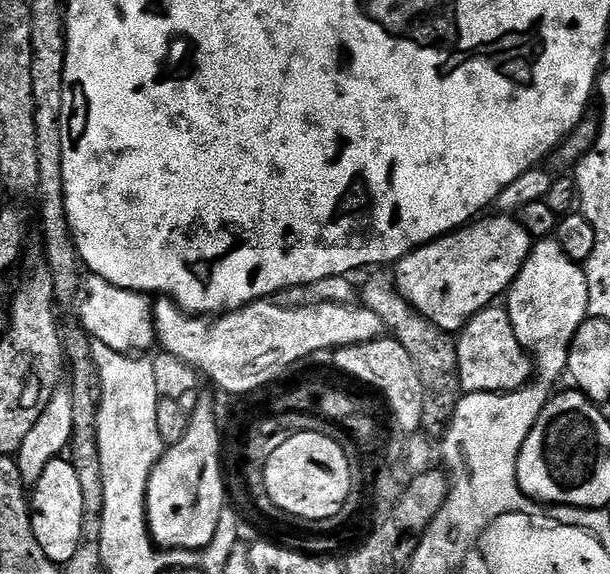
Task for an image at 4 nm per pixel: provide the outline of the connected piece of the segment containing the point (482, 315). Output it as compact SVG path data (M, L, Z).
M489 306L468 319L459 333L458 370L460 387L469 392L514 392L533 379L529 349L519 342L504 306Z

